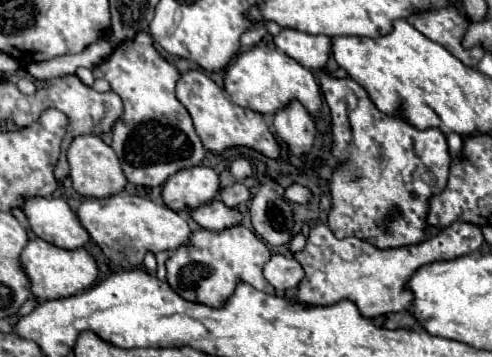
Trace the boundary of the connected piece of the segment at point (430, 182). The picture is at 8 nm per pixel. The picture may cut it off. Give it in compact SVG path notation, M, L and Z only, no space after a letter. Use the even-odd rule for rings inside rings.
M321 72L319 78L321 92L331 108L333 120L333 138L335 148L333 156L339 164L333 168L329 188L331 188L331 212L329 212L329 228L337 238L357 236L361 240L371 242L377 248L397 248L409 246L425 240L425 216L429 208L429 198L439 194L449 176L451 154L447 146L447 138L439 128L419 130L411 126L401 114L383 114L371 102L367 90L359 86L351 78L331 78L327 72Z

